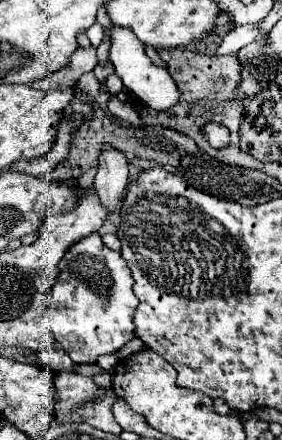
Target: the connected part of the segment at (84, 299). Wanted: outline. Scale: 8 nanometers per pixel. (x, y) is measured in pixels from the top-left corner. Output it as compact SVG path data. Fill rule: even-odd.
M97 232L89 234L87 238L79 240L75 246L71 246L71 250L67 250L63 260L59 262L59 270L61 270L61 274L53 272L53 276L55 274L59 276L57 280L49 280L45 274L39 274L39 276L33 274L37 290L31 290L27 294L27 312L46 312L46 310L51 312L51 316L47 320L47 326L49 326L53 338L61 344L61 348L69 354L69 358L75 364L91 364L101 354L117 352L129 340L135 338L133 312L137 308L137 296L133 294L131 270L127 268L127 264L121 258L119 252L109 250L101 242L101 236Z

